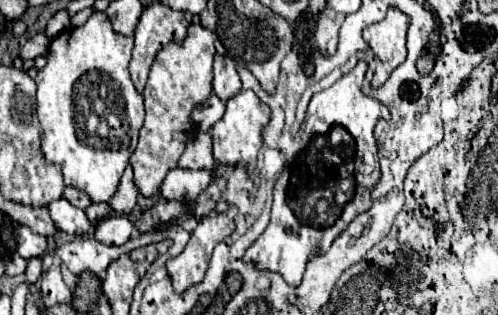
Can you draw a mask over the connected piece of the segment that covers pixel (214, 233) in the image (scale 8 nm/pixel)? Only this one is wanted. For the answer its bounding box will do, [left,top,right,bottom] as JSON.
[167,213,235,293]

